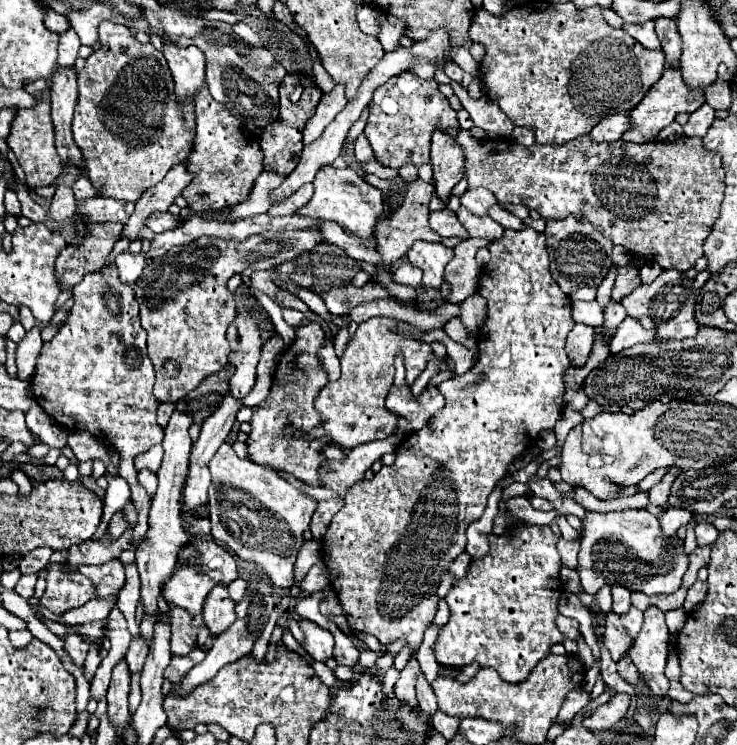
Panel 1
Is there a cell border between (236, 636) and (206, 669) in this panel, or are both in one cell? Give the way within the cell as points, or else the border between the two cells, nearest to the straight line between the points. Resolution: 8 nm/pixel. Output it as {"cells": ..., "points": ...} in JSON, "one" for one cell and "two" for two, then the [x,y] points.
{"cells":"one","points":[[217,650]]}

